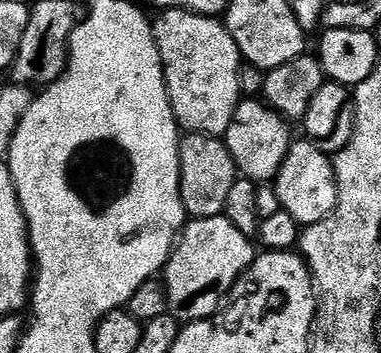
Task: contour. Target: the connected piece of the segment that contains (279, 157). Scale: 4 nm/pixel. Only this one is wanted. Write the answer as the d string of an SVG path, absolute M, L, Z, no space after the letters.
M242 100L223 138L227 151L231 151L231 159L235 159L238 174L247 181L272 182L283 167L283 159L287 159L287 151L295 140L289 129L290 122L279 116L276 109L269 108L264 100Z

